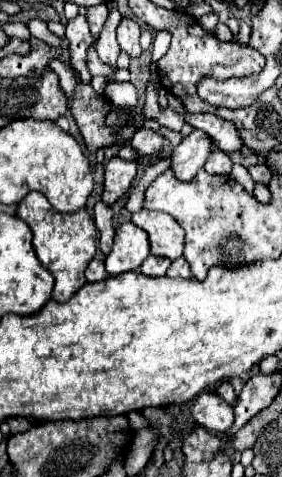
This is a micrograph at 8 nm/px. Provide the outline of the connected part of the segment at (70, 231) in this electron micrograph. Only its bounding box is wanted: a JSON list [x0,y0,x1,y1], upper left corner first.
[16,192,96,302]

